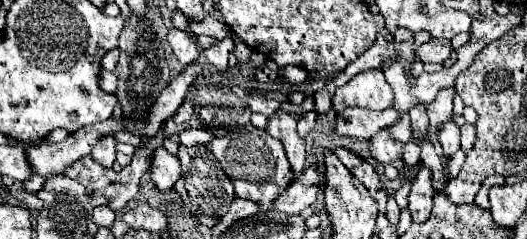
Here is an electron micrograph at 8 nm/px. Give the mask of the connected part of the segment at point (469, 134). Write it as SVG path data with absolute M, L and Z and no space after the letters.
M465 124L461 128L461 148L469 152L473 148L473 142L475 142L475 128L471 124Z

